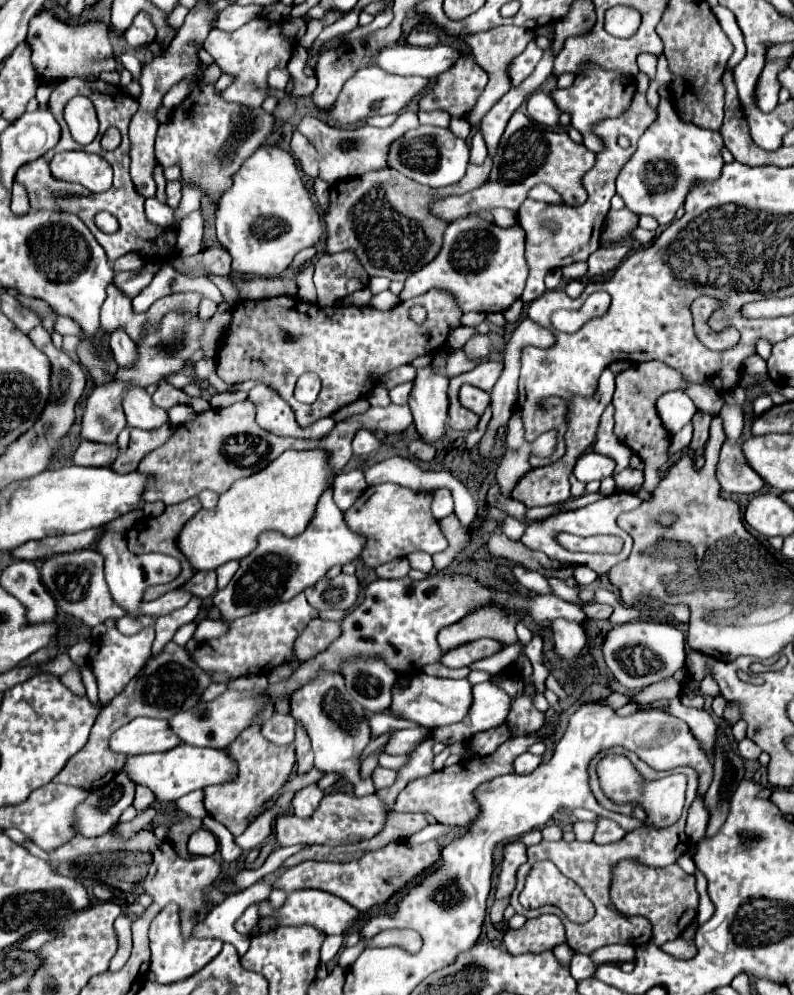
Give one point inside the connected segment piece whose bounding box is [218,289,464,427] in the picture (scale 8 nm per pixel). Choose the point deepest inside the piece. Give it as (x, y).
(275, 340)

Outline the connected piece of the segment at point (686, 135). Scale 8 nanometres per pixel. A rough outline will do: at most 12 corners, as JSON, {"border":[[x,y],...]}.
{"border":[[672,99],[616,179],[632,213],[670,225],[724,165],[720,133]]}

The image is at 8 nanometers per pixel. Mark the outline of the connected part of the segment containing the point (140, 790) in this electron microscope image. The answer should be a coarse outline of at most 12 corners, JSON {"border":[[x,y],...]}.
{"border":[[136,787],[134,807],[148,809],[154,803],[154,793],[144,787]]}

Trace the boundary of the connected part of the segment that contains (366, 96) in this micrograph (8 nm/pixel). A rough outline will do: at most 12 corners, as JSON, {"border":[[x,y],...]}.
{"border":[[364,67],[346,81],[330,115],[344,125],[402,113],[426,77]]}

